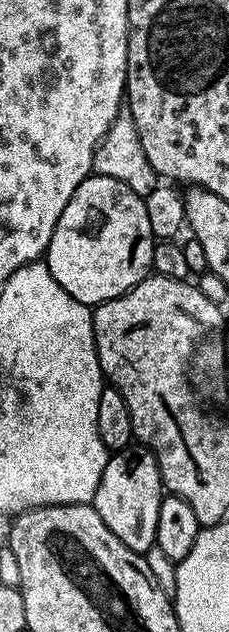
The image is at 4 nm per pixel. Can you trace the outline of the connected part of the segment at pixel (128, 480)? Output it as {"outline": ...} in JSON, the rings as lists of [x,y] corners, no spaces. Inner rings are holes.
{"outline":[[[132,444],[108,457],[105,472],[101,472],[101,484],[97,484],[93,505],[97,516],[105,520],[109,532],[113,532],[125,548],[133,548],[133,552],[146,555],[155,545],[157,512],[161,512],[164,497],[157,456],[147,446]]]}

